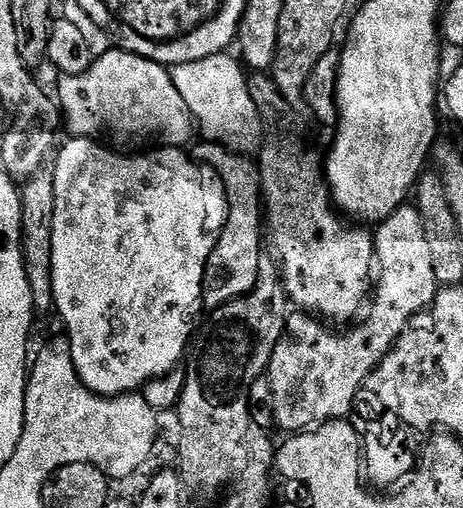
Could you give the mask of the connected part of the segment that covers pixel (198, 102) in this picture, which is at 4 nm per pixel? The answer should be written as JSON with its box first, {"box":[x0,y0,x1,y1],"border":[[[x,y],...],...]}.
{"box":[171,52,263,152],"border":[[[226,52],[179,64],[172,67],[171,73],[175,88],[179,88],[183,100],[187,100],[200,133],[202,130],[205,133],[202,135],[208,141],[228,146],[230,150],[249,152],[253,145],[258,145],[257,137],[261,134],[263,114],[257,110],[248,91],[247,74],[242,63],[231,55],[232,53]]]}

